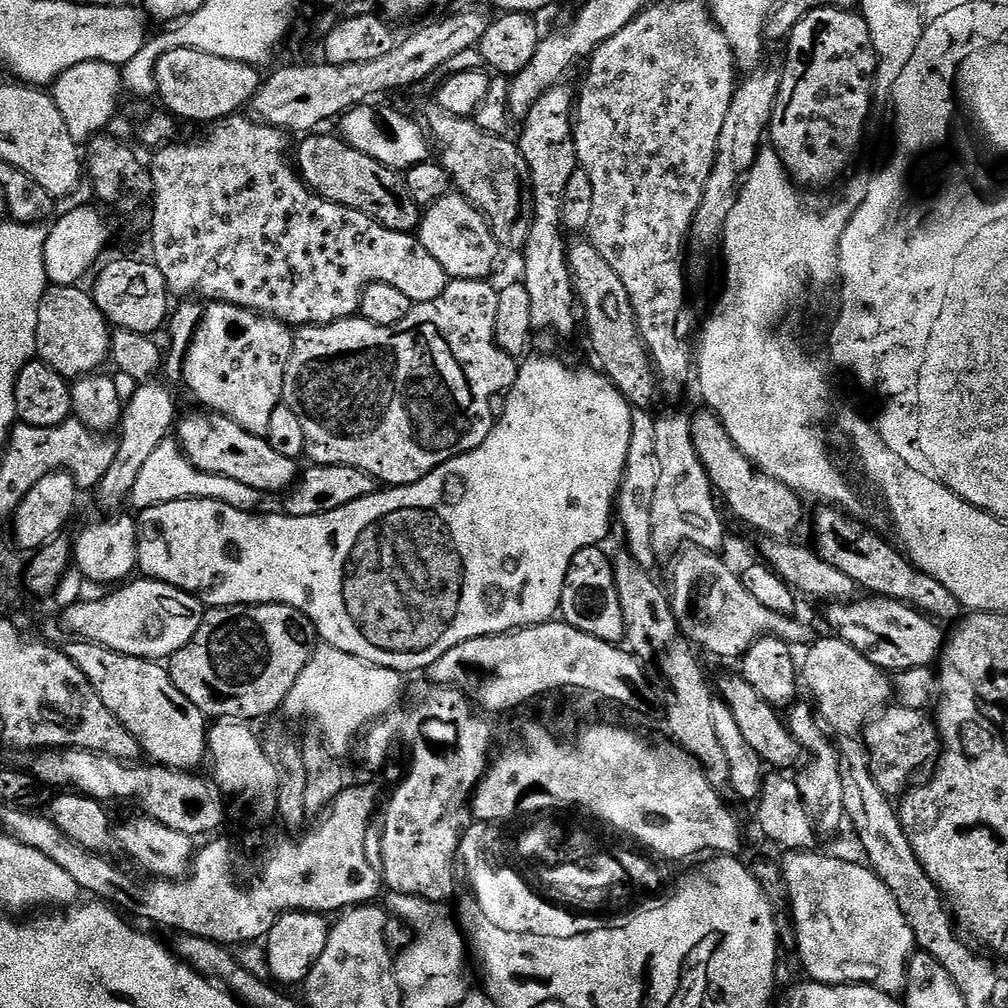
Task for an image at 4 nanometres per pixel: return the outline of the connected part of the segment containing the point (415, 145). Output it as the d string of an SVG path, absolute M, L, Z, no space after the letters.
M369 102L357 104L349 112L339 117L339 135L344 143L349 144L354 150L374 158L382 166L393 168L395 172L404 174L409 168L419 164L429 163L434 148L430 143L430 137L419 123L416 124L408 116L403 116L396 108L390 108L384 102Z

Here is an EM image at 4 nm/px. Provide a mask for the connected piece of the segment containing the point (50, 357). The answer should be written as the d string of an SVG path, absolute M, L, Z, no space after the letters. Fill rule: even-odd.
M49 287L38 310L36 356L46 366L58 370L64 379L75 382L82 376L99 373L112 355L112 332L108 320L98 310L83 287Z

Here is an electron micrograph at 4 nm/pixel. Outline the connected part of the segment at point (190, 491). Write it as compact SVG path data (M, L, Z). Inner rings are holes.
M177 439L164 440L157 450L150 454L146 465L142 466L130 502L137 507L137 511L141 512L162 502L192 499L220 501L243 512L256 512L261 509L259 506L263 500L266 500L266 496L265 493L255 490L254 487L245 486L242 482L198 470L188 460Z

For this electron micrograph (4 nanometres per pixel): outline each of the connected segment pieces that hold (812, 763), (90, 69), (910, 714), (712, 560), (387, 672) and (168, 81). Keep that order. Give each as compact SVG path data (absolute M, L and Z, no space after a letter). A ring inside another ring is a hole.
M797 702L787 709L786 723L790 734L799 742L806 753L804 773L795 777L798 790L802 794L802 802L807 806L821 837L832 836L840 827L845 827L844 802L842 800L842 774L840 759L836 754L836 745L824 733L825 725L818 719L817 709L811 703ZM808 760L808 765L807 764Z
M102 62L79 63L64 71L53 81L50 95L58 112L66 122L70 136L78 144L91 141L93 137L103 133L117 117L120 96L123 95L123 80L120 68L115 64Z
M888 706L863 730L870 774L874 774L874 782L878 782L878 790L882 790L882 794L890 798L899 797L913 783L912 775L932 755L935 757L941 751L940 733L936 731L935 723L926 717L924 712L918 710Z
M689 547L674 560L676 565L672 568L670 587L672 609L680 629L697 649L705 648L716 656L740 658L763 636L777 636L793 646L807 645L813 639L811 630L796 620L795 615L783 616L774 610L766 610L766 606L746 590L743 579L737 573L735 576L720 559L719 555L703 552L701 548Z
M321 643L313 647L312 656L306 662L306 670L298 674L298 682L294 682L294 690L290 690L288 695L286 712L292 716L312 716L313 722L320 727L317 728L319 735L324 737L328 747L337 754L343 754L356 735L359 737L365 729L377 720L384 719L399 705L396 703L404 692L404 680L406 676L403 672L395 672L386 666L374 666L362 658L354 658L354 654L346 654L346 650L338 650L334 646Z
M193 48L170 50L162 54L156 67L156 96L181 121L197 120L208 126L235 116L251 105L262 83L262 76L256 72L259 71L253 65L214 58L214 54L202 54Z

